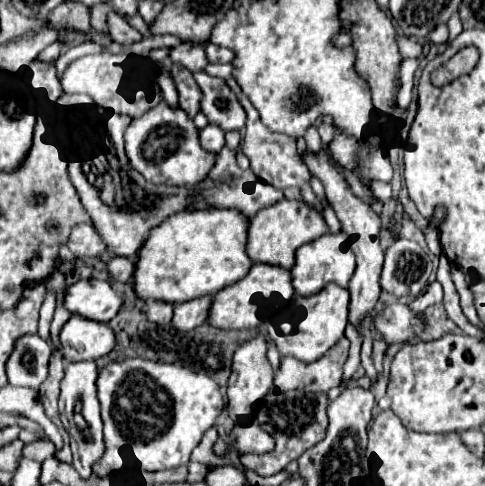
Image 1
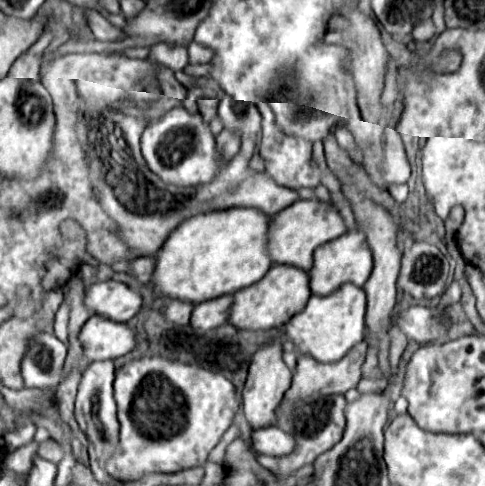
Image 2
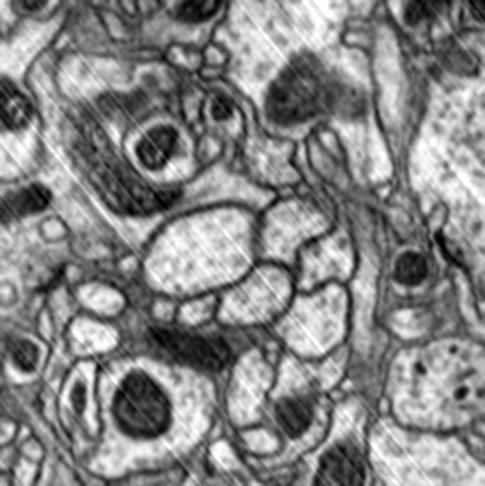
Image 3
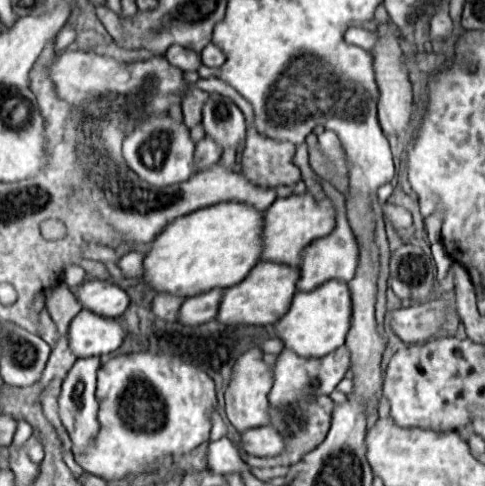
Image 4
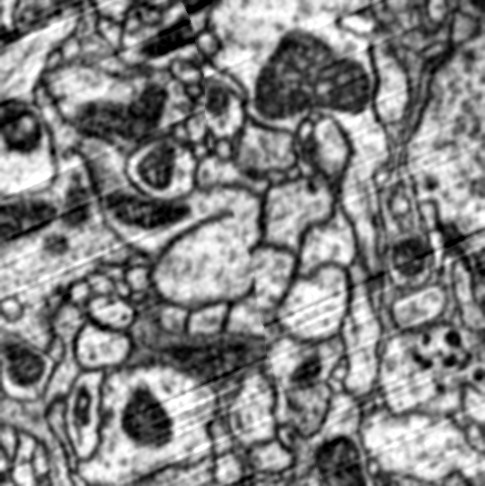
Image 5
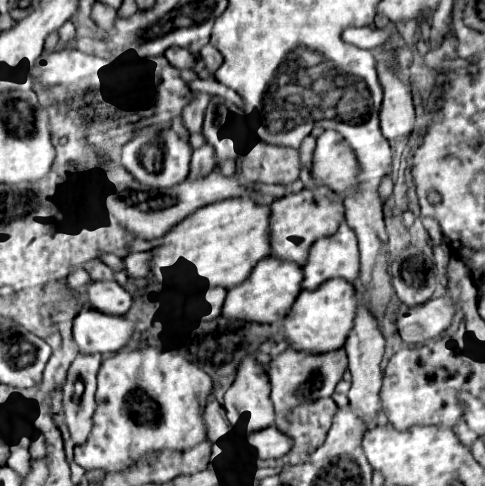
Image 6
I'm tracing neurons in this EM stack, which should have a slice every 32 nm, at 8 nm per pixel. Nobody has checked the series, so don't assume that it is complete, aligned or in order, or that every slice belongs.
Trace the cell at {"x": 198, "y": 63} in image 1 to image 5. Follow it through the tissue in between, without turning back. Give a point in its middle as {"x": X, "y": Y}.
{"x": 187, "y": 73}

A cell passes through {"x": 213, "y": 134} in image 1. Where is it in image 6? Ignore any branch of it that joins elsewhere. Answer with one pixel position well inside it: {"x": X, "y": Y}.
{"x": 202, "y": 163}

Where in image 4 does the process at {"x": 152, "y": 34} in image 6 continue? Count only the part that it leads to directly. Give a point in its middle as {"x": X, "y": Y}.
{"x": 183, "y": 18}

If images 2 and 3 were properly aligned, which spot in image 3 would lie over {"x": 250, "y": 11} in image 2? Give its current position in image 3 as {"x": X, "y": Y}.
{"x": 267, "y": 12}

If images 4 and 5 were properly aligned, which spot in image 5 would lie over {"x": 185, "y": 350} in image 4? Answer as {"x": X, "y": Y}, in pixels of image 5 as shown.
{"x": 189, "y": 364}

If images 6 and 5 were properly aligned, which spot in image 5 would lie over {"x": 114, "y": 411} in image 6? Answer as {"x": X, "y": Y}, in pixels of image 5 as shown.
{"x": 118, "y": 425}

